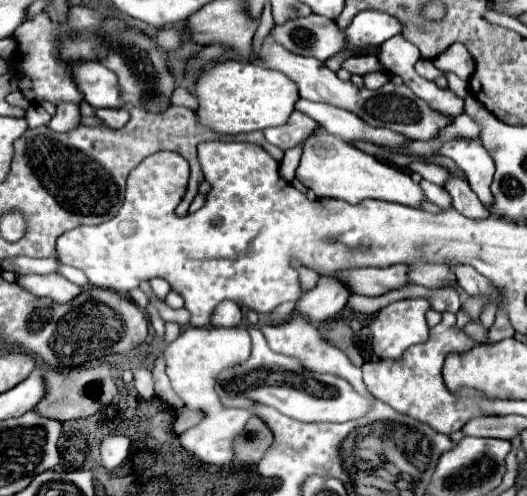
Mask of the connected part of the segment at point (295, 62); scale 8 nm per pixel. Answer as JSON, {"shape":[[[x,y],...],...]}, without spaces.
{"shape":[[[265,38],[263,40],[263,46],[261,46],[259,56],[261,56],[261,64],[265,68],[279,70],[285,76],[289,76],[297,84],[299,94],[305,100],[325,102],[325,104],[331,104],[331,106],[337,106],[337,108],[343,108],[343,110],[351,110],[353,114],[357,114],[359,118],[363,118],[367,124],[395,130],[395,132],[399,132],[399,134],[403,134],[403,136],[407,136],[411,140],[417,140],[417,142],[437,140],[439,134],[441,134],[441,130],[445,130],[453,122],[453,116],[439,114],[437,110],[431,110],[427,106],[427,102],[423,102],[419,96],[415,96],[405,84],[397,86],[393,82],[387,82],[379,90],[359,88],[353,82],[339,80],[337,74],[333,70],[329,70],[317,58],[307,58],[307,56],[291,54],[289,50],[285,50],[283,46],[279,46],[271,38]]]}

